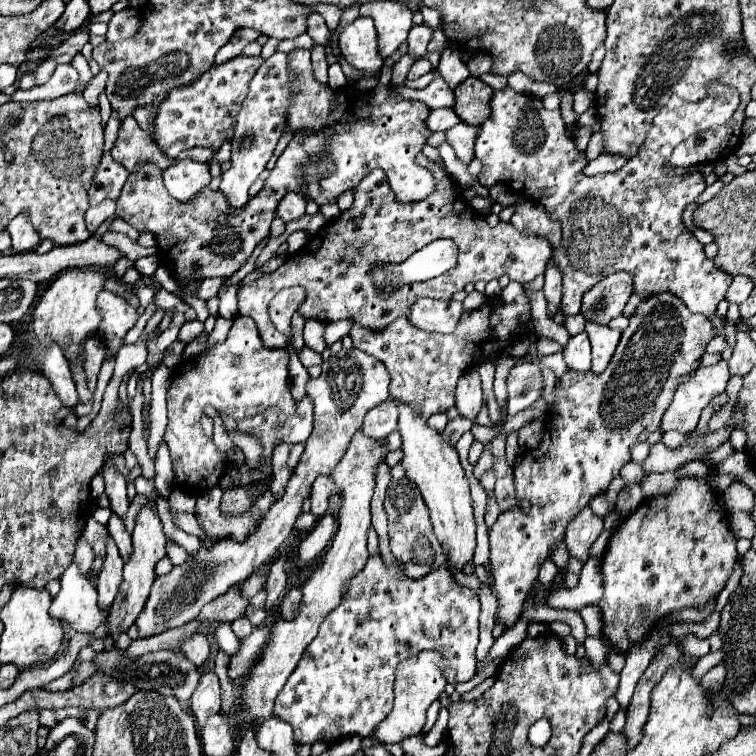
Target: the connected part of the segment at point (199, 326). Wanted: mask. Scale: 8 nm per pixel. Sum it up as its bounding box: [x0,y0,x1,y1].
[178,320,204,344]

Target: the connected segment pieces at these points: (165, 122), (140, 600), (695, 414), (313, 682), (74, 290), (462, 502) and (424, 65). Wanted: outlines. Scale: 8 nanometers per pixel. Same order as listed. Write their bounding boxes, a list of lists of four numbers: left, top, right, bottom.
[[154,54,264,158],[106,506,166,636],[660,360,730,434],[274,552,478,744],[32,268,104,360],[398,402,476,572],[408,58,432,80]]

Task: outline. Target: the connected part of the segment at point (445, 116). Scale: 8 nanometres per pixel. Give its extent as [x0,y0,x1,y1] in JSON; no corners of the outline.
[428,108,462,132]

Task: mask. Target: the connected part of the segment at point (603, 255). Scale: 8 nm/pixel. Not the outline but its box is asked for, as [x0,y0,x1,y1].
[476,80,740,318]

